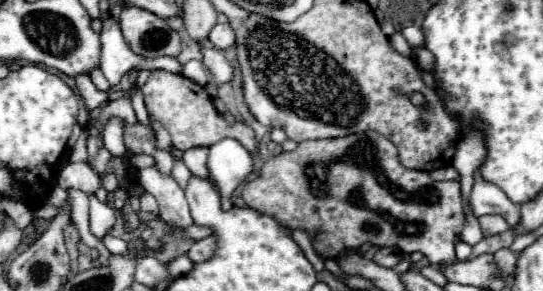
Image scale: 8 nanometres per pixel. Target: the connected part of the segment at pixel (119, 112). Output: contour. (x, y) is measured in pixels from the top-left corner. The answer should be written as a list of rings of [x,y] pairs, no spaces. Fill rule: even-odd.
[[[122,97],[114,101],[108,101],[103,110],[101,110],[101,116],[99,116],[99,122],[101,126],[105,126],[109,122],[109,118],[121,118],[125,122],[125,126],[129,124],[135,124],[137,118],[135,118],[135,112],[132,108],[132,102],[129,97]]]

